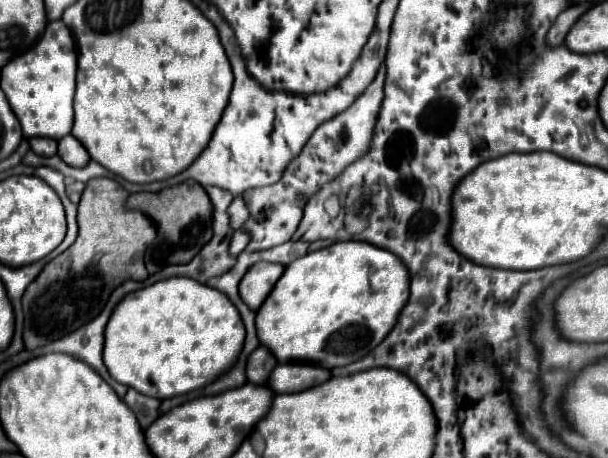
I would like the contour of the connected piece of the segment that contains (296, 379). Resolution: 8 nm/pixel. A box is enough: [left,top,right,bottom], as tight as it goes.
[267,364,329,394]

